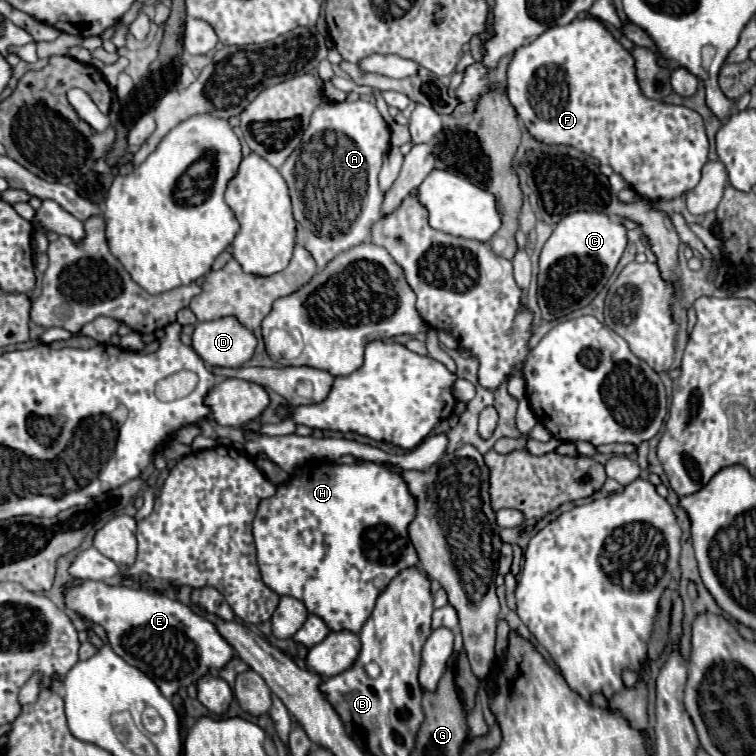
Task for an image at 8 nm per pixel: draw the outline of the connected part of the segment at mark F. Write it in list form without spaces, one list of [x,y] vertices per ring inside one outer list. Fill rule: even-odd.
[[[576,18],[566,26],[554,26],[548,28],[542,36],[538,36],[538,40],[534,40],[528,46],[522,46],[514,52],[514,108],[520,116],[520,120],[526,124],[528,132],[546,142],[546,144],[566,144],[566,146],[574,146],[580,152],[586,152],[588,156],[600,160],[602,164],[610,164],[614,168],[614,172],[622,174],[626,178],[626,182],[640,194],[646,196],[648,200],[670,200],[676,198],[680,194],[686,194],[688,190],[692,190],[698,182],[700,182],[700,170],[708,160],[708,138],[704,132],[704,122],[702,116],[690,108],[684,106],[670,106],[658,100],[650,100],[642,94],[638,78],[636,78],[636,64],[634,64],[634,56],[604,28],[604,24],[598,18]]]

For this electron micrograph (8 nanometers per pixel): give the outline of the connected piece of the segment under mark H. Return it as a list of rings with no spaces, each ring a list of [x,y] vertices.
[[[310,462],[302,468],[298,468],[298,472],[294,472],[286,484],[278,486],[278,490],[272,498],[262,500],[258,506],[258,514],[254,518],[254,542],[256,542],[256,550],[258,550],[258,566],[262,572],[262,580],[268,588],[278,592],[280,596],[292,596],[292,598],[298,598],[300,602],[304,602],[308,612],[320,616],[328,624],[330,630],[334,630],[334,632],[348,630],[348,632],[358,634],[362,624],[372,614],[376,598],[386,590],[388,582],[392,578],[396,578],[402,570],[418,566],[416,550],[412,548],[412,542],[410,542],[408,532],[406,532],[412,518],[414,518],[414,498],[410,496],[404,480],[398,474],[392,474],[388,468],[384,468],[380,464],[370,464],[370,462],[352,464],[352,466],[332,464],[332,462]]]

